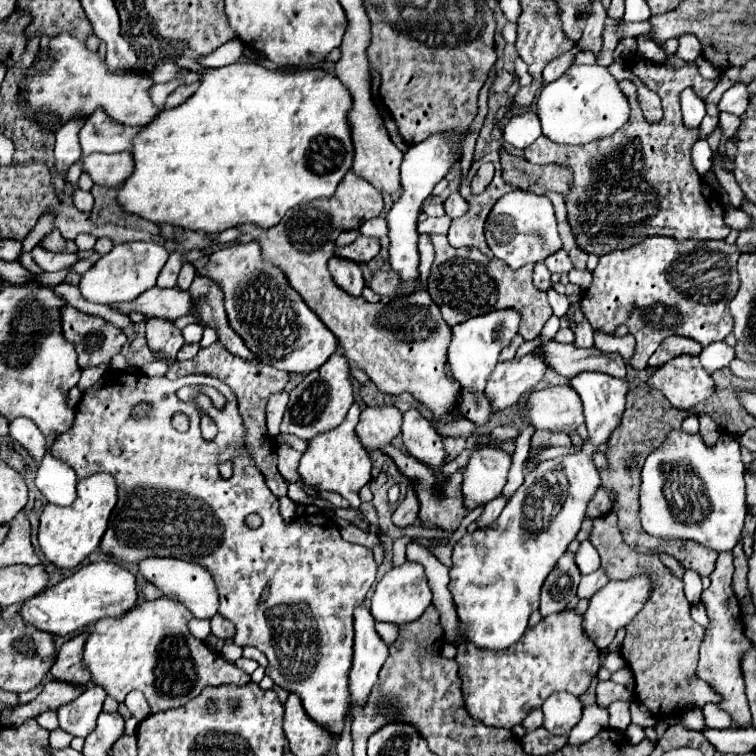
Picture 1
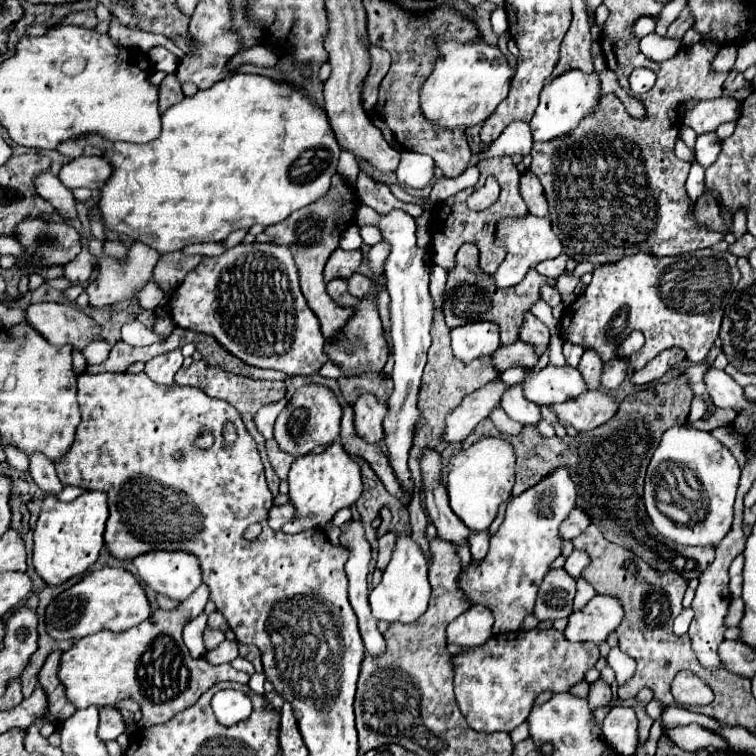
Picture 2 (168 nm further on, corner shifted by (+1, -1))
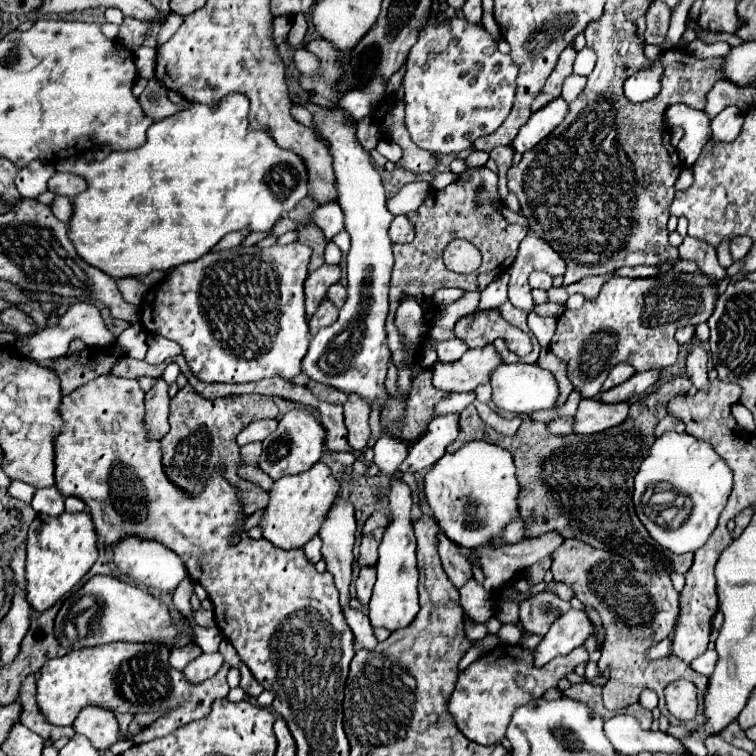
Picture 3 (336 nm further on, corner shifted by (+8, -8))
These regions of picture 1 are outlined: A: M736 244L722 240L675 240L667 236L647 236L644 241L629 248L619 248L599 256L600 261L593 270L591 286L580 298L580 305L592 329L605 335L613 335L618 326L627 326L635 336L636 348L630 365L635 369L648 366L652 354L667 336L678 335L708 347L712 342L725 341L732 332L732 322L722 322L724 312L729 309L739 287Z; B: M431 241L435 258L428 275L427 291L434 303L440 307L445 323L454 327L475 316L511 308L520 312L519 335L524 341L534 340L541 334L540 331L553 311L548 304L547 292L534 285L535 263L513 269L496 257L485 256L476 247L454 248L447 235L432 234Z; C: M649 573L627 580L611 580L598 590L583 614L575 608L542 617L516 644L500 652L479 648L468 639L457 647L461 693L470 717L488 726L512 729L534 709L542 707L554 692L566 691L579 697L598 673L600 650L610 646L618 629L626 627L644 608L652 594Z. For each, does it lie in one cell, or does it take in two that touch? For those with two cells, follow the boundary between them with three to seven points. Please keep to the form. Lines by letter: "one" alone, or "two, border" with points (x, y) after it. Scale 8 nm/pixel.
A: one
B: one
C: two, border (584, 615), (582, 621), (583, 630), (599, 650)

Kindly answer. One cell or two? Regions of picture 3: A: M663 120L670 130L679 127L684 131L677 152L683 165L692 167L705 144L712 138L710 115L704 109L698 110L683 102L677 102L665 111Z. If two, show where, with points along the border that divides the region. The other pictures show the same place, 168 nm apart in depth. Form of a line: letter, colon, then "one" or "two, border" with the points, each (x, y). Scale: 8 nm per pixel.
A: one

